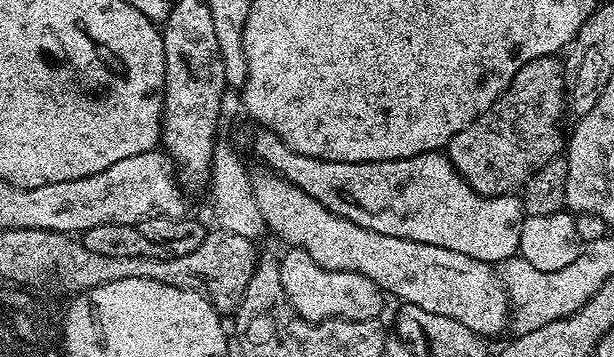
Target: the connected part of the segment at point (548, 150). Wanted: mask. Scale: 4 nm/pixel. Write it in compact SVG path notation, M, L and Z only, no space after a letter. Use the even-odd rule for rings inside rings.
M543 55L518 69L510 85L464 131L448 142L446 154L456 166L456 172L480 195L510 195L524 187L533 172L546 165L562 151L560 122L566 111L564 64L559 58Z

